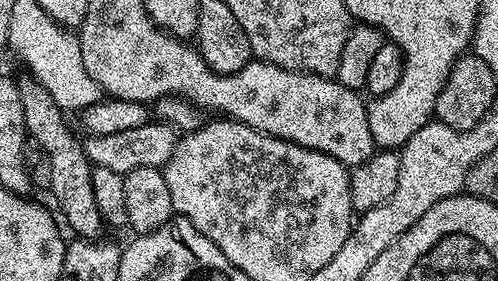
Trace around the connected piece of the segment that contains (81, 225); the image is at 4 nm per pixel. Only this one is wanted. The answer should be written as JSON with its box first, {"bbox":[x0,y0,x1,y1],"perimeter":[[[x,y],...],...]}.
{"bbox":[19,78,103,238],"perimeter":[[[32,78],[22,79],[19,84],[23,98],[23,118],[28,139],[38,144],[51,162],[51,186],[48,195],[53,195],[57,203],[56,211],[61,211],[60,219],[73,231],[77,238],[97,238],[102,235],[103,221],[99,206],[95,206],[95,189],[91,187],[91,174],[94,165],[90,164],[82,141],[77,141],[75,133],[65,121],[66,113],[53,101]]]}

